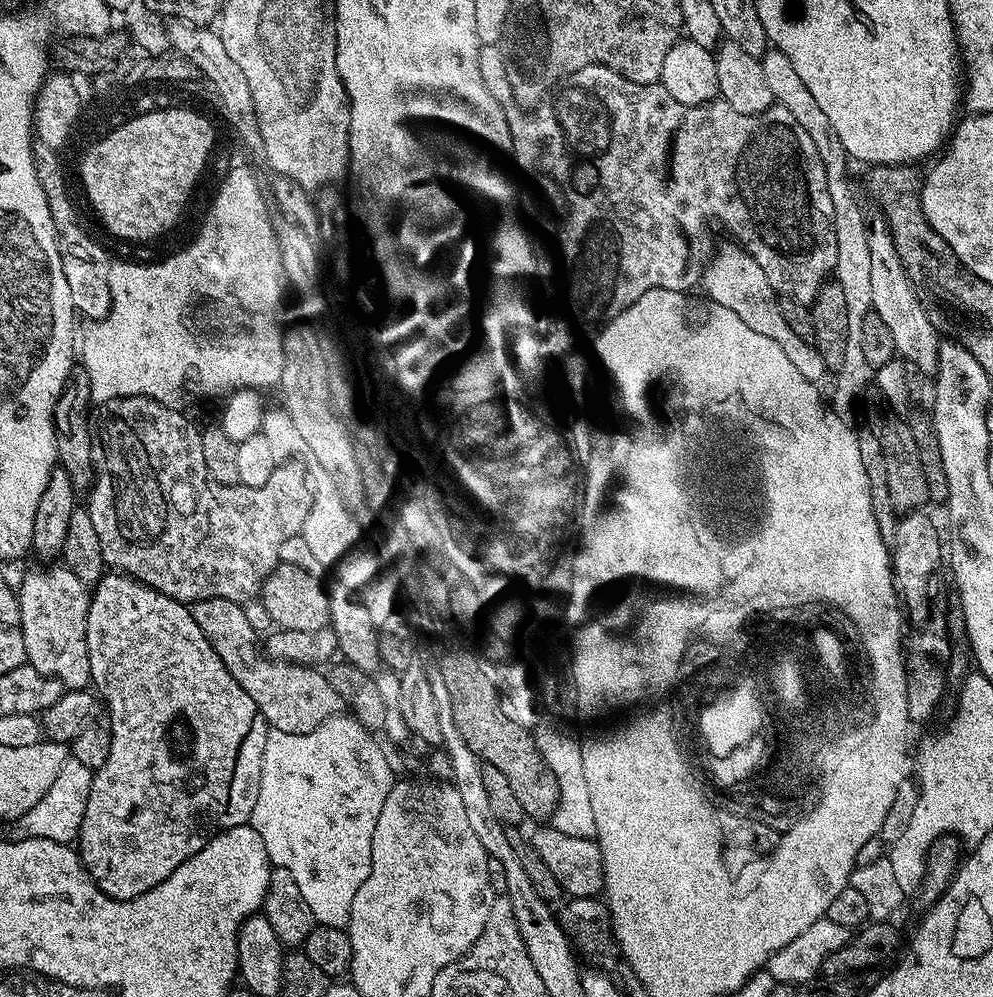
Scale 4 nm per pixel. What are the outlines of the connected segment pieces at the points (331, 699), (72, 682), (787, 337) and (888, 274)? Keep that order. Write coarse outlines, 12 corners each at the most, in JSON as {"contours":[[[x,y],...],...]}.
{"contours":[[[226,598],[194,622],[269,729],[306,734],[345,707],[319,667],[260,660]],[[64,564],[18,584],[27,664],[89,687],[84,584]],[[724,244],[703,269],[707,299],[766,334],[807,380],[826,375],[815,344],[790,330],[747,248]],[[883,216],[871,217],[872,311],[928,374],[942,343]]]}

